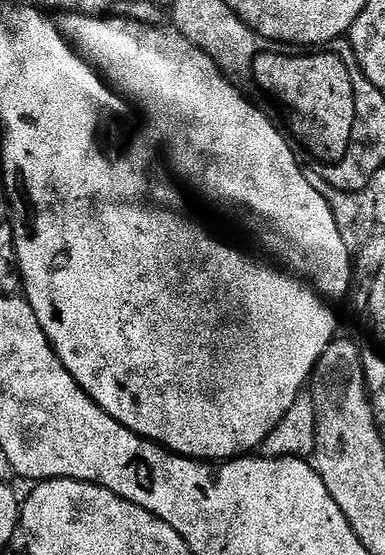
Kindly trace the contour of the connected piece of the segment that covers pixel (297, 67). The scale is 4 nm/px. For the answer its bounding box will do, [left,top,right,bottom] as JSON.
[252,50,358,162]

